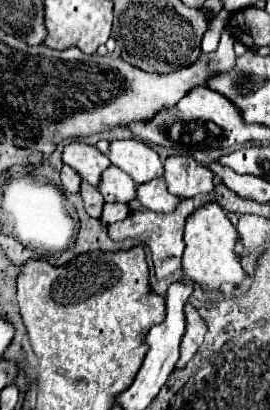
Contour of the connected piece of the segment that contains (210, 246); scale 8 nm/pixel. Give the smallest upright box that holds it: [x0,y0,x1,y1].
[182,203,246,291]

